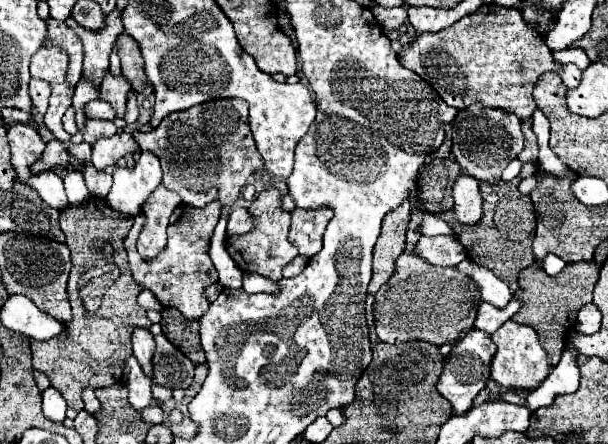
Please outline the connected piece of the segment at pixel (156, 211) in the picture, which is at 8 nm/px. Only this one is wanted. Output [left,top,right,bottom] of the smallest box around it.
[137,185,181,259]

